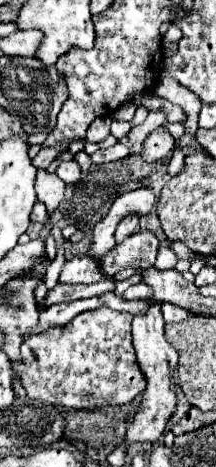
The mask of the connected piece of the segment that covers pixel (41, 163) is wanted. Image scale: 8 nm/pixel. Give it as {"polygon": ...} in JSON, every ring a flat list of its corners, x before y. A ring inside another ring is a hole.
{"polygon":[[61,143,59,147,53,147,53,149,51,149,51,147,43,147,43,149,39,151,39,155,33,159,33,165,35,165,37,169,45,169,63,147,69,147,69,143]]}

